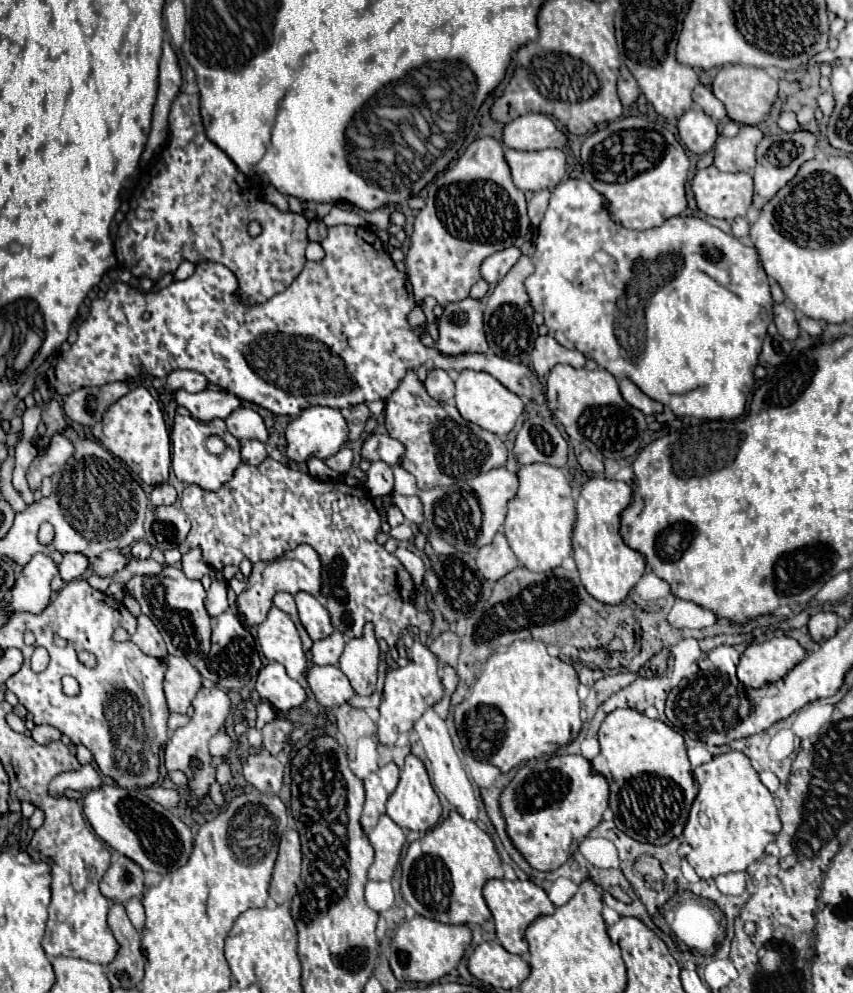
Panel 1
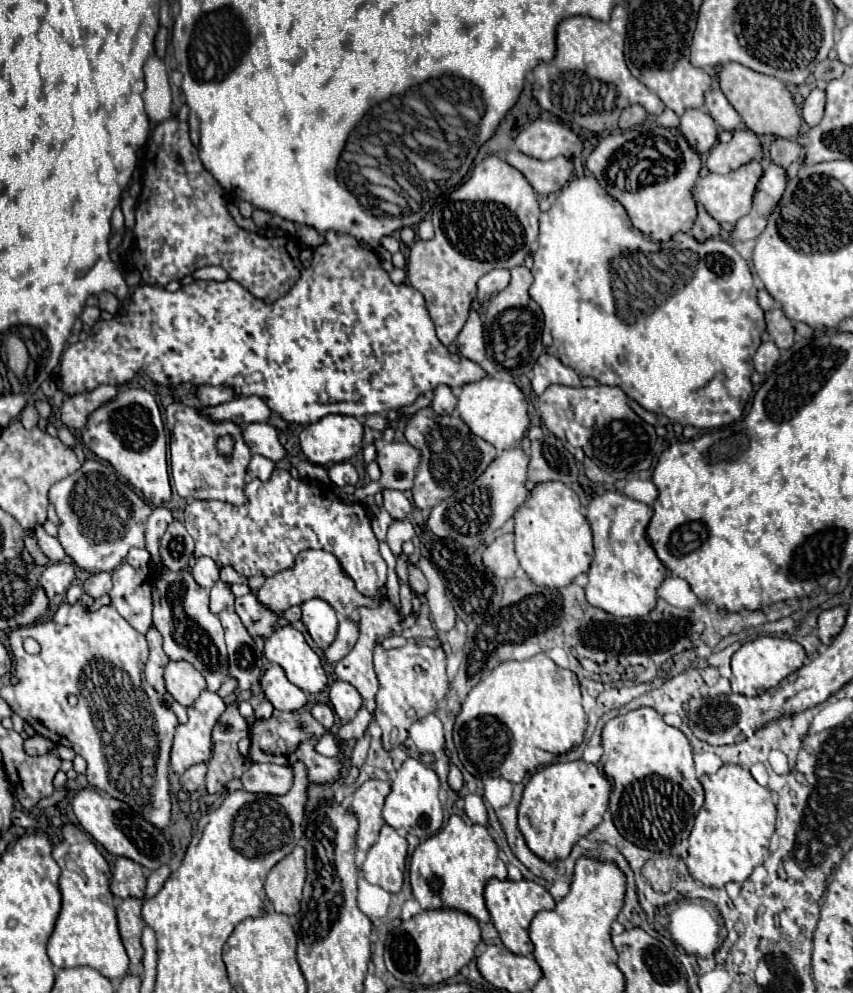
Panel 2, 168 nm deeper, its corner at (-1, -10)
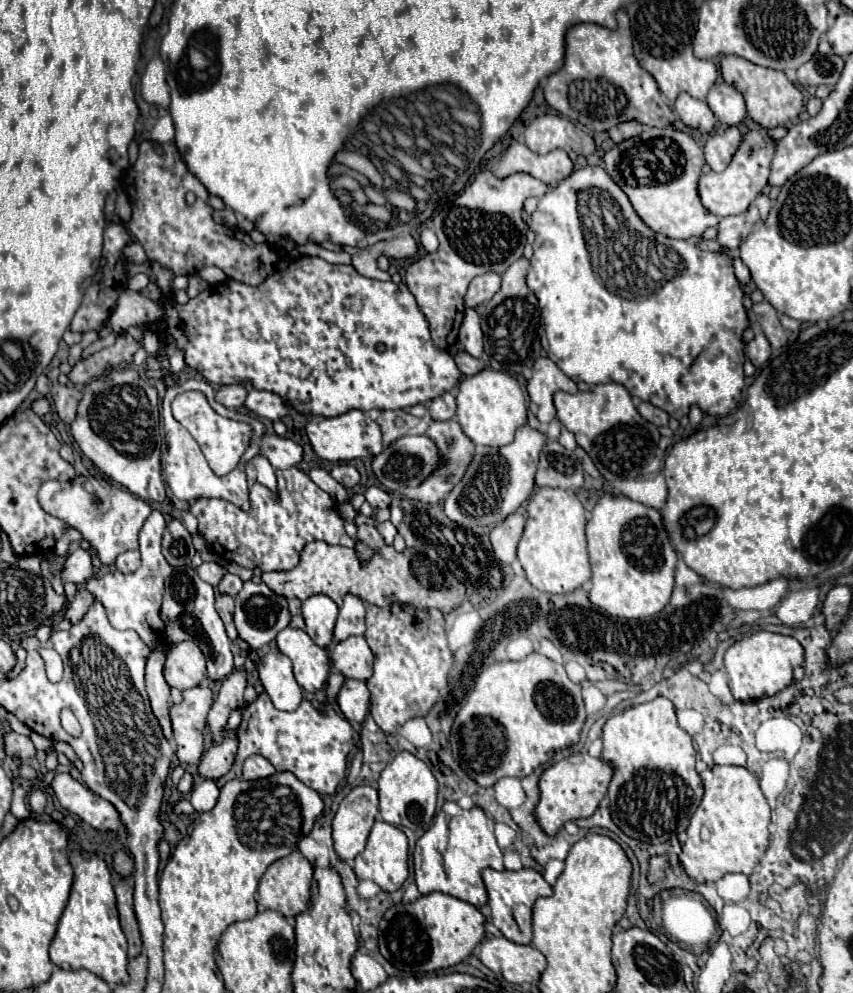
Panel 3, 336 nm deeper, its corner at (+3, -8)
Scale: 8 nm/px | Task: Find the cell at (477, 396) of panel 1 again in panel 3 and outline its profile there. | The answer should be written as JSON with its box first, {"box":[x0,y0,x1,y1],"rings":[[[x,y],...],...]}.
{"box":[456,369,526,447],"rings":[[[484,369],[472,377],[464,377],[460,381],[456,403],[458,403],[456,419],[462,431],[476,445],[488,445],[488,447],[508,445],[512,443],[516,429],[526,425],[526,401],[522,389],[518,387],[518,381],[504,371]]]}

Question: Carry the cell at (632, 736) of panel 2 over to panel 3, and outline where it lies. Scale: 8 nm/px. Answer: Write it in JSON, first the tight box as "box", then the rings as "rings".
{"box":[602,697,704,845],"rings":[[[656,697],[650,703],[642,703],[622,713],[616,713],[606,721],[602,741],[604,741],[602,759],[614,769],[614,777],[608,787],[610,815],[612,821],[622,829],[622,833],[644,843],[660,845],[670,841],[678,833],[686,831],[690,817],[694,815],[694,811],[702,801],[704,787],[694,767],[696,751],[692,747],[692,739],[684,729],[678,727],[674,705],[664,697]]]}

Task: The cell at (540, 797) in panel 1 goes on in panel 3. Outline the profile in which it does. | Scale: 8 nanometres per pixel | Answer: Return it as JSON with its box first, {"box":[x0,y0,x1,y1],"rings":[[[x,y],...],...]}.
{"box":[534,753,612,835],"rings":[[[588,753],[570,755],[550,765],[548,769],[544,769],[538,781],[540,799],[534,807],[534,817],[540,829],[546,835],[556,835],[566,821],[590,817],[598,809],[598,803],[602,801],[602,797],[606,795],[610,779],[612,779],[612,767],[606,765],[602,759],[590,757]]]}

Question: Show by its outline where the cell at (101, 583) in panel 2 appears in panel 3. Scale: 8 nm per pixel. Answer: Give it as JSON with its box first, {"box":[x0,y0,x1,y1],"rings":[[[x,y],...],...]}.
{"box":[66,587,94,623],"rings":[[[80,587],[78,593],[76,593],[74,603],[70,605],[70,609],[68,609],[68,613],[66,613],[66,617],[68,617],[72,623],[78,623],[78,621],[84,617],[84,613],[88,611],[88,607],[90,607],[92,603],[94,603],[94,595],[92,595],[86,587]]]}

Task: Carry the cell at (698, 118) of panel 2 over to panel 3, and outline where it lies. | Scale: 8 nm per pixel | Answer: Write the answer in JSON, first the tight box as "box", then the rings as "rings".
{"box":[674,93,716,135],"rings":[[[688,93],[678,95],[674,111],[688,129],[698,131],[700,135],[710,135],[712,129],[716,127],[716,117],[712,109],[706,105],[706,101],[692,99]]]}

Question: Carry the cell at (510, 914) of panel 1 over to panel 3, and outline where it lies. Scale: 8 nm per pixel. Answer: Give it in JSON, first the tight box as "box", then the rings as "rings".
{"box":[482,869,552,945],"rings":[[[484,869],[482,877],[488,891],[488,905],[492,909],[494,927],[498,927],[506,939],[518,945],[528,945],[532,941],[532,905],[538,897],[552,895],[552,887],[534,869],[522,869],[522,871]]]}

